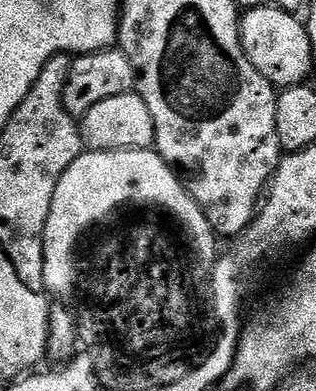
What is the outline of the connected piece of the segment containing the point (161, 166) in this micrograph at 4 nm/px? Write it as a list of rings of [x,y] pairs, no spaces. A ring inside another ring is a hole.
[[[128,150],[127,152],[92,152],[83,151],[81,156],[64,170],[64,178],[56,186],[56,194],[52,194],[52,210],[48,214],[48,222],[44,226],[44,282],[46,291],[55,297],[66,288],[70,288],[70,280],[74,276],[74,268],[70,268],[70,248],[74,245],[74,236],[90,224],[90,220],[102,216],[106,208],[114,208],[118,200],[162,200],[162,204],[170,204],[190,228],[194,228],[194,236],[198,236],[198,244],[207,254],[219,254],[220,243],[213,226],[208,222],[204,210],[188,194],[178,175],[154,150]]]

